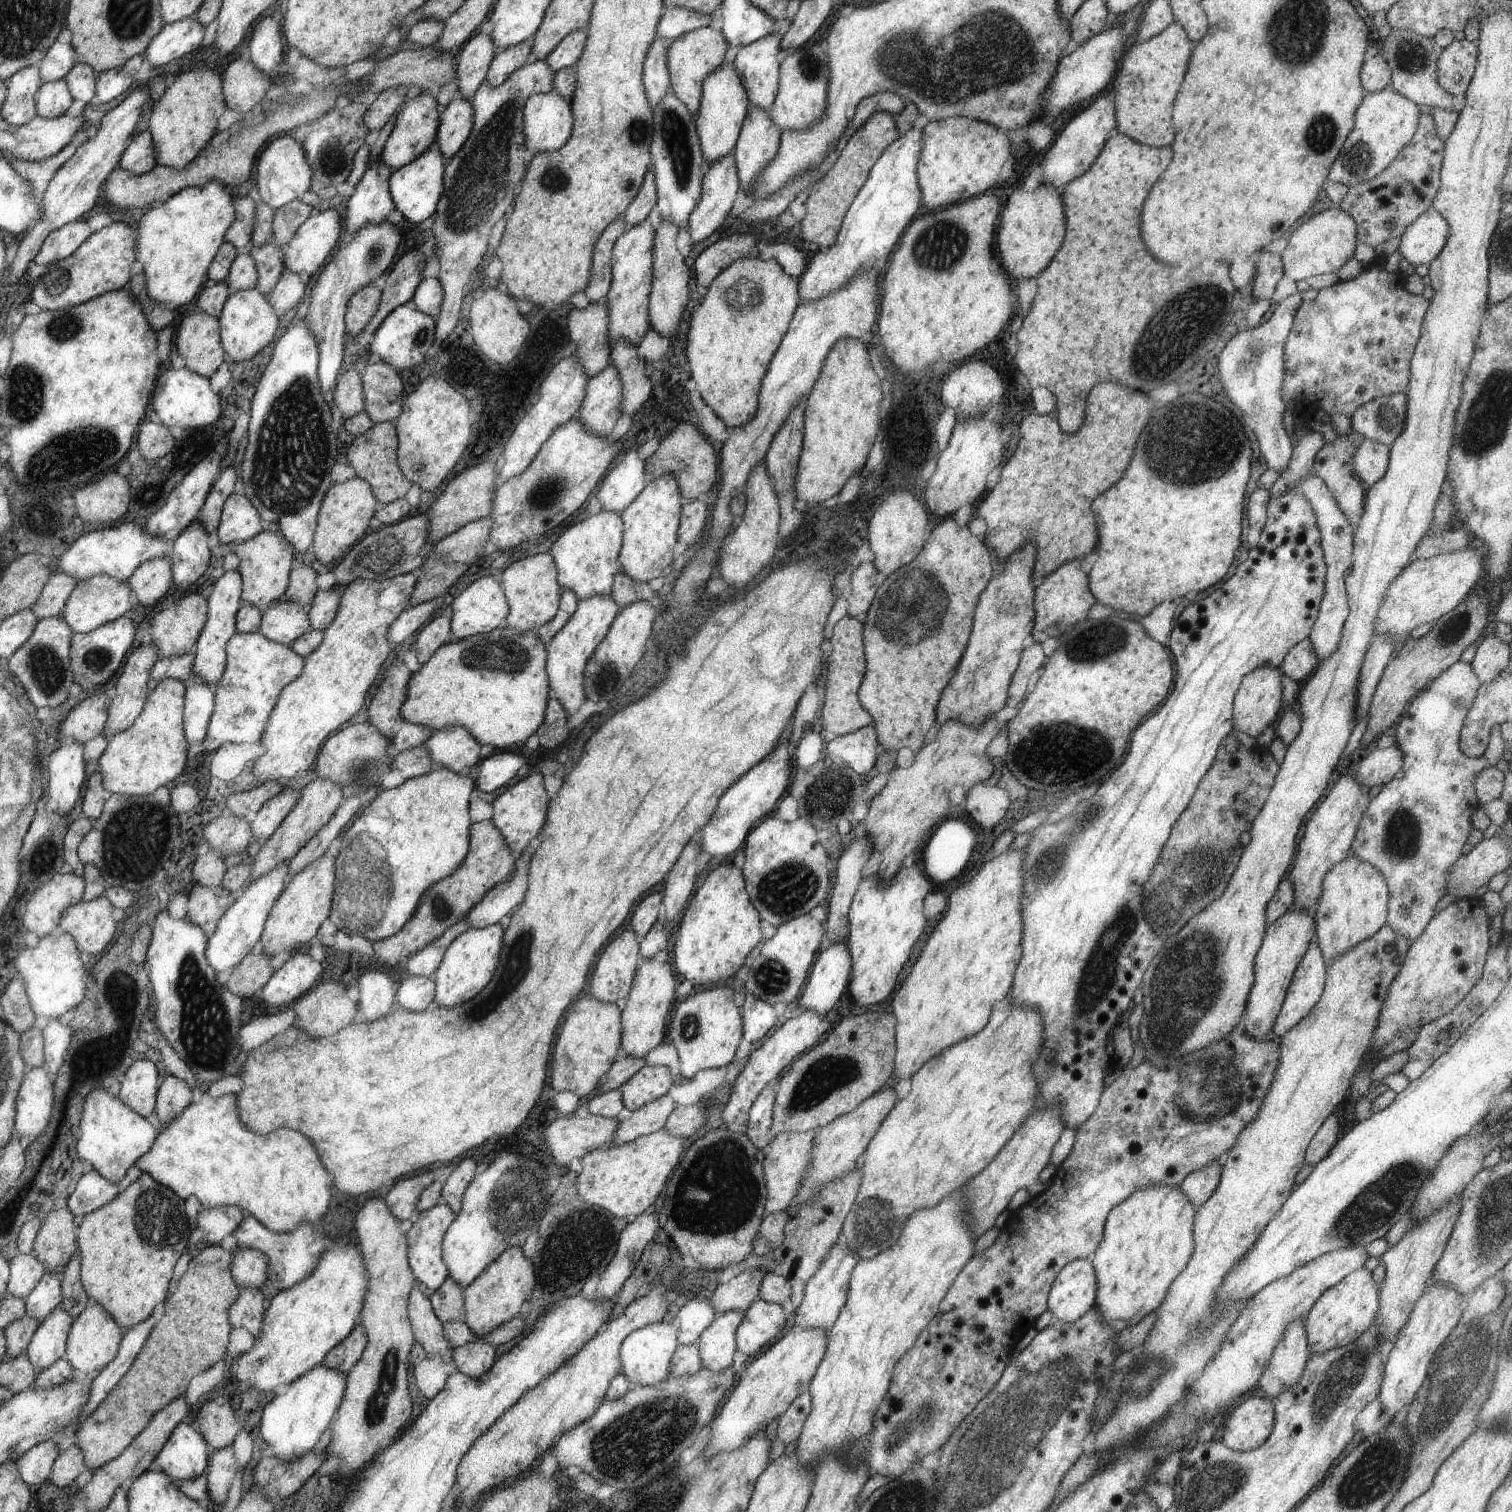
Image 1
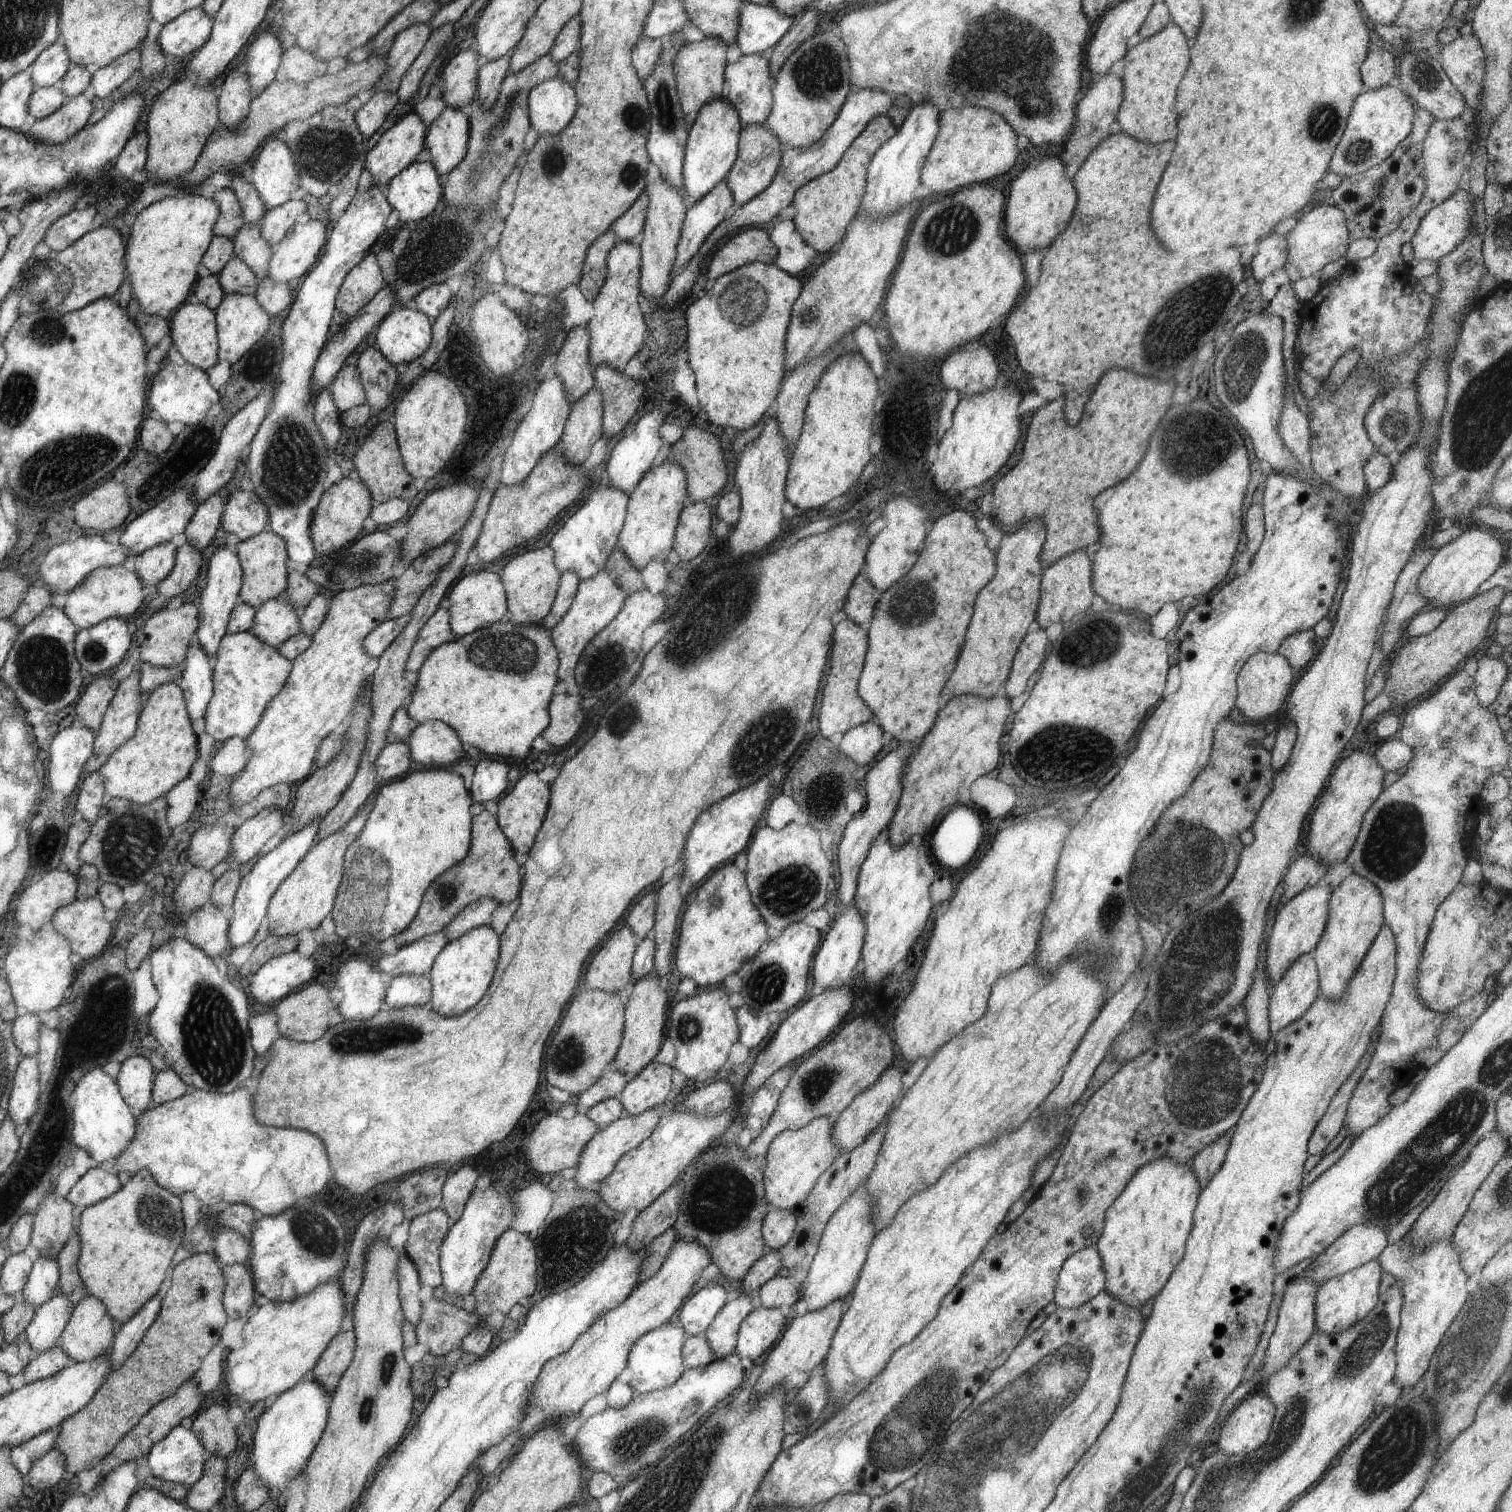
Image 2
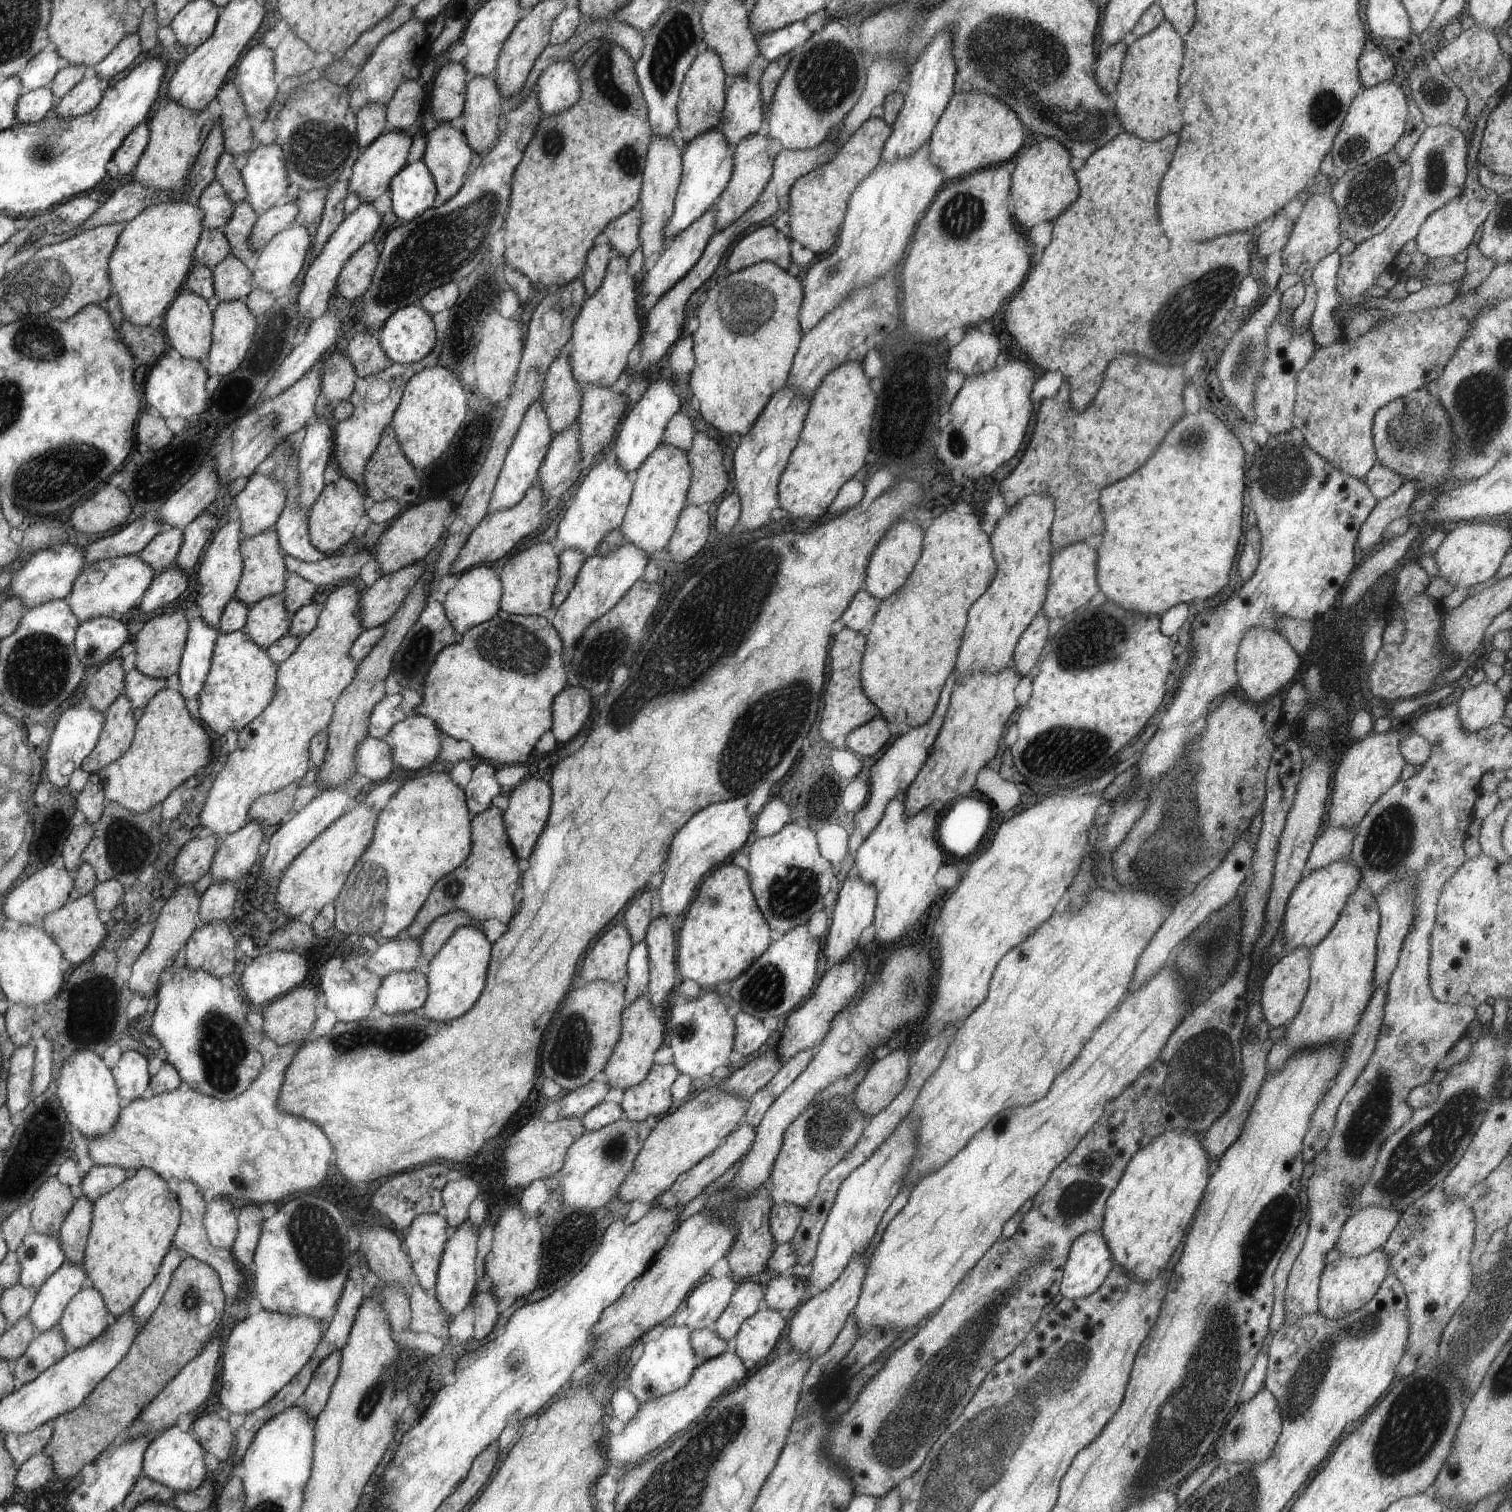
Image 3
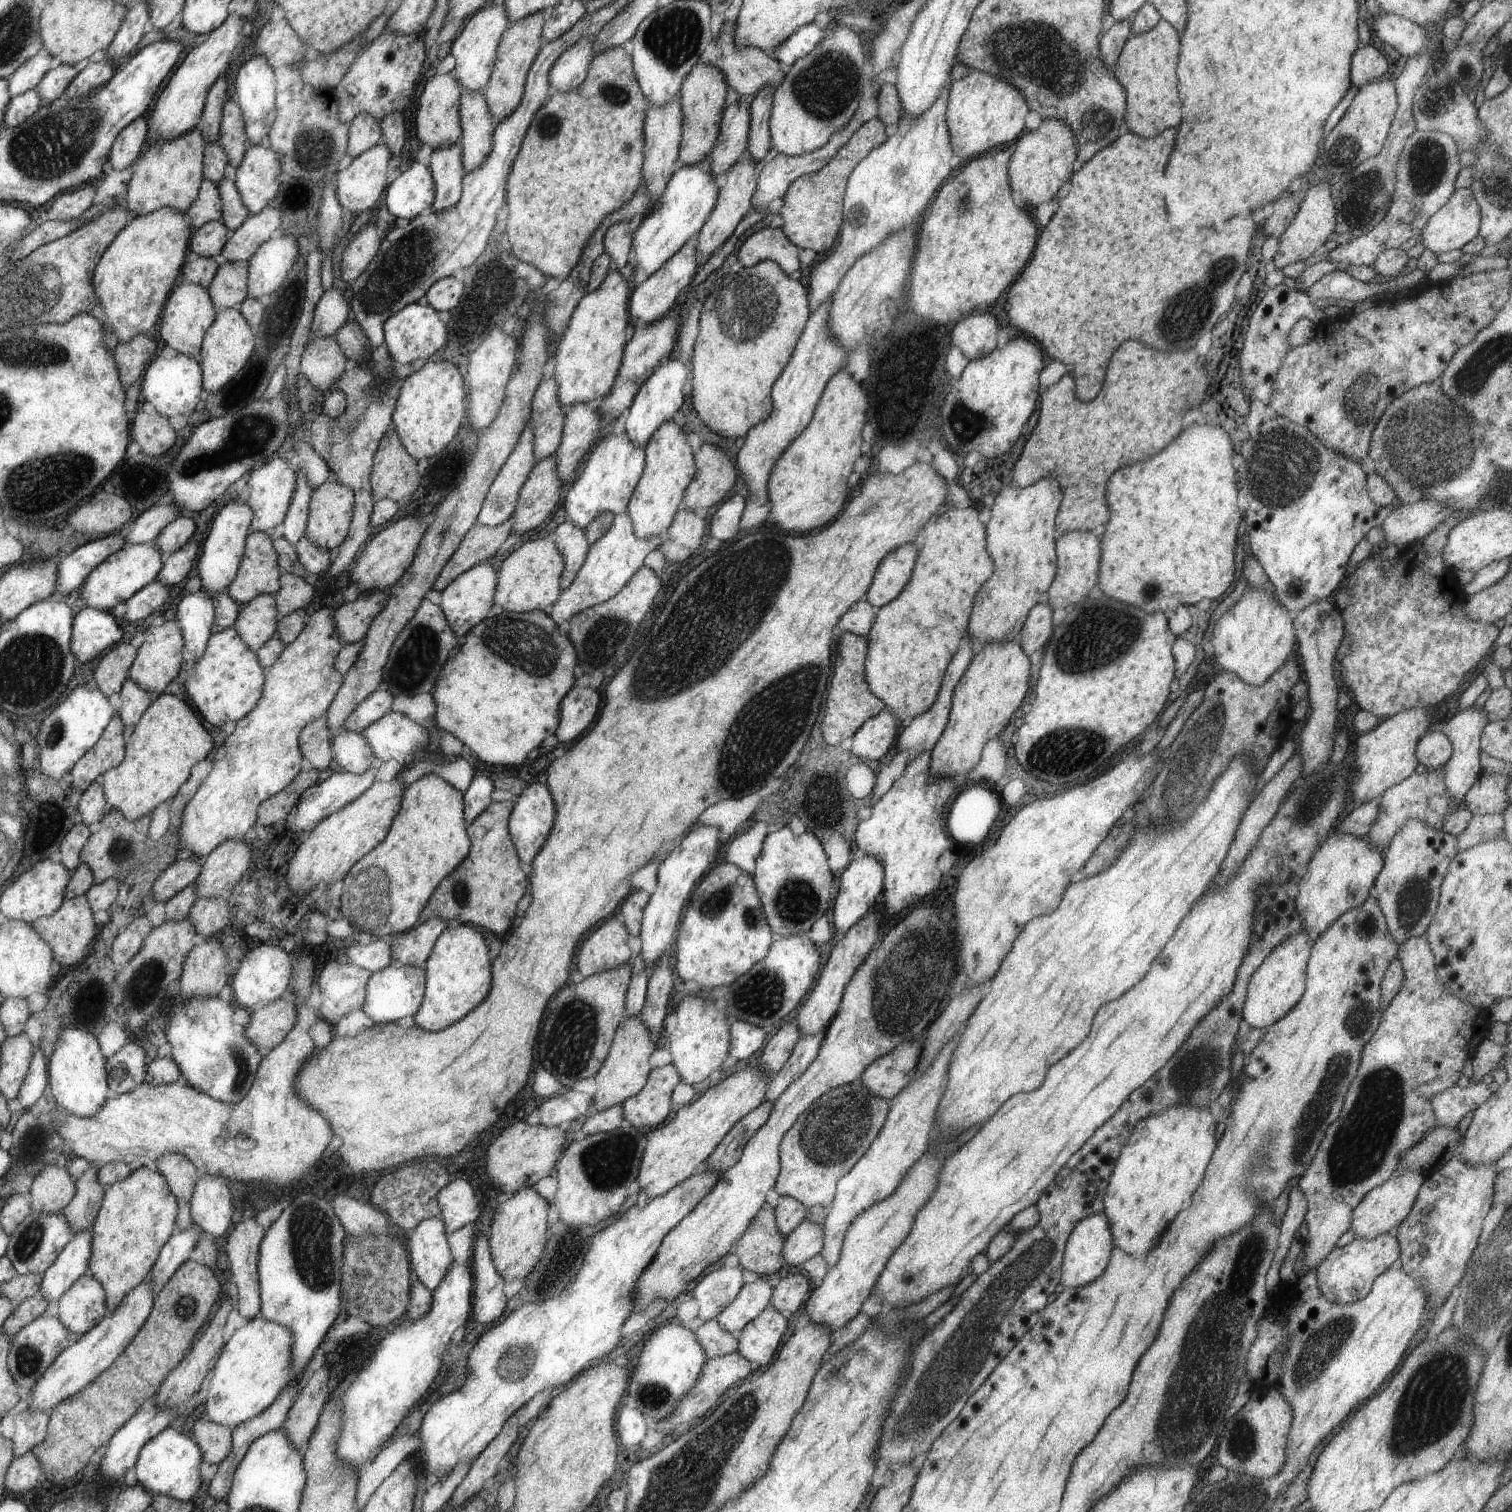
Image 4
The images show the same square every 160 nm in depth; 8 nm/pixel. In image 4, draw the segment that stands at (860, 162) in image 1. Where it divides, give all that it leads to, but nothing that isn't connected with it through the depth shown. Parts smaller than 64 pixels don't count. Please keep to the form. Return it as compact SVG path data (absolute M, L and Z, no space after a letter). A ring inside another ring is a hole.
M882 82L877 92L878 115L873 120L858 128L846 146L838 150L838 154L825 166L822 166L814 174L804 174L796 178L786 195L783 197L784 206L780 209L781 216L785 219L784 227L781 228L788 240L799 249L810 249L816 254L826 254L841 231L843 217L843 201L845 198L847 181L850 174L856 168L860 160L864 160L874 148L884 144L886 136L886 125L897 124L902 115L902 106L898 97L897 89L893 84Z

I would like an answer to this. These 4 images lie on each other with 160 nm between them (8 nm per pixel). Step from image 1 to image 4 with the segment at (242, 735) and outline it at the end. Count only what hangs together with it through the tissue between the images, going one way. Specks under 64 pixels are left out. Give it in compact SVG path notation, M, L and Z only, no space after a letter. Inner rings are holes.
M236 629L214 632L206 644L202 658L188 669L184 686L191 703L202 713L212 726L222 728L228 720L238 722L244 719L261 699L265 688L265 670L260 666L255 652L246 647Z

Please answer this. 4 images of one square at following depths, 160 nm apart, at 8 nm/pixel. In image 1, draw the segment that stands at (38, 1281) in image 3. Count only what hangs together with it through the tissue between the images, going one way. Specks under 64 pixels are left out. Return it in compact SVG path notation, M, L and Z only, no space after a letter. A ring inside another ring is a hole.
M45 1272L36 1288L25 1298L27 1315L36 1318L38 1325L60 1306L64 1298L61 1284L56 1274Z

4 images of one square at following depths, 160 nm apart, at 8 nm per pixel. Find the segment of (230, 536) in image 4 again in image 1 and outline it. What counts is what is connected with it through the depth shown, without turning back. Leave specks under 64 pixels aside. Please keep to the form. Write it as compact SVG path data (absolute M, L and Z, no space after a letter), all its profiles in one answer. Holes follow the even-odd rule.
M237 570L228 571L213 586L214 591L208 599L208 622L197 640L196 665L193 667L193 675L215 687L222 675L225 674L227 642L237 633L237 612L242 606L240 600L244 590L244 580L242 580L242 576Z

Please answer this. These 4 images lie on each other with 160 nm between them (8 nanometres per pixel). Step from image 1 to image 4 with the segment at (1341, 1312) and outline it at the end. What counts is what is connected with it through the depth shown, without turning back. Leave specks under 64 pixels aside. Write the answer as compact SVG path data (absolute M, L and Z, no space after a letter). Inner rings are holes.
M1393 1232L1378 1235L1372 1240L1356 1237L1343 1248L1334 1247L1316 1268L1319 1292L1331 1303L1356 1303L1368 1296L1373 1282L1380 1274L1399 1264L1400 1253L1401 1248Z

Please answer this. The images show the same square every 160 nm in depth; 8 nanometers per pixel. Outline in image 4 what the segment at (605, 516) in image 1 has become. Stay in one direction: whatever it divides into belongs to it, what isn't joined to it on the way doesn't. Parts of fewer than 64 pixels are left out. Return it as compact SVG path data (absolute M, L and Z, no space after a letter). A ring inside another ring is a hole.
M609 433L603 437L587 456L577 483L566 488L564 510L568 522L584 531L598 515L605 512L611 512L614 516L624 515L645 470L645 460L645 448L635 445L626 434L616 436Z

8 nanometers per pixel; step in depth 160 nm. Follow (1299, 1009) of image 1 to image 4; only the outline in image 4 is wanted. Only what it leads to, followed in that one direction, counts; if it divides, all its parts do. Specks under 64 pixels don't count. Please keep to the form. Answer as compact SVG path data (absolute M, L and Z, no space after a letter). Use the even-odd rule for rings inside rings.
M1300 930L1288 938L1281 946L1275 948L1251 976L1247 988L1243 1020L1248 1027L1268 1028L1278 1022L1295 1004L1306 990L1306 969L1314 941L1308 933Z

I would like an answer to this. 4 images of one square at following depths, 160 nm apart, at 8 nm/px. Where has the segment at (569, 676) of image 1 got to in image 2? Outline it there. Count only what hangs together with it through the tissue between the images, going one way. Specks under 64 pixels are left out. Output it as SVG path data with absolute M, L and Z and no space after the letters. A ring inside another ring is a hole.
M604 570L591 579L581 581L578 585L573 603L564 618L551 630L554 644L559 652L558 676L564 682L569 676L576 676L577 664L584 654L585 648L593 638L617 618L618 612L628 598L613 581L611 574Z

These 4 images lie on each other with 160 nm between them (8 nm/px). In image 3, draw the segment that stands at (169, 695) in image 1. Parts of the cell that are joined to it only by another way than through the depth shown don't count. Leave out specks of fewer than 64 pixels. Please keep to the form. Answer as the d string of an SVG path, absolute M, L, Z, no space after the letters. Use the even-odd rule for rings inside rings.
M166 687L157 691L144 707L144 713L138 720L137 736L130 750L100 772L90 775L83 790L76 795L77 809L84 813L86 822L91 824L95 824L102 816L106 800L123 804L135 813L149 811L160 804L172 791L182 786L191 776L196 776L202 771L210 760L212 760L212 750L210 750L208 732L188 714L182 695L178 694L176 689Z

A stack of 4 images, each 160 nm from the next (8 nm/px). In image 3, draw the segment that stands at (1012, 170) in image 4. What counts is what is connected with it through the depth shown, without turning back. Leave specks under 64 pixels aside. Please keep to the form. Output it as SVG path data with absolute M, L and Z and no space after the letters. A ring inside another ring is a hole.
M1046 137L1020 153L1020 158L1014 158L1017 165L1011 175L1010 192L1015 200L1014 218L1027 234L1040 223L1056 220L1078 198L1080 190L1075 172L1068 165L1072 156L1060 141Z

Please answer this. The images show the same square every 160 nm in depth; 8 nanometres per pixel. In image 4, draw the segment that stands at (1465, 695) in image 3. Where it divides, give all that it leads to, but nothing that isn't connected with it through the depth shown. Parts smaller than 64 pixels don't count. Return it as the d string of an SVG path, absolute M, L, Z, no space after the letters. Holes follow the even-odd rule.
M1473 705L1470 708L1466 708L1466 710L1460 710L1458 714L1454 714L1452 719L1448 720L1444 724L1444 728L1442 728L1442 733L1450 740L1453 747L1451 758L1446 764L1445 782L1447 790L1451 797L1459 804L1459 808L1468 790L1471 790L1472 786L1482 776L1480 769L1481 735L1489 725L1490 722L1487 719L1485 709L1483 707L1476 708Z

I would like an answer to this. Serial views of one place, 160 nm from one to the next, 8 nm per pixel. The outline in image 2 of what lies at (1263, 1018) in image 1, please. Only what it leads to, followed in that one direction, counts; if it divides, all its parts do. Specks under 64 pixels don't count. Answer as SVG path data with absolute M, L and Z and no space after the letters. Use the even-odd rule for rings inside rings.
M1322 885L1322 887L1306 887L1276 911L1274 924L1268 930L1267 941L1265 942L1267 944L1265 972L1270 988L1284 976L1284 973L1299 956L1312 952L1318 944L1328 920L1329 896L1332 891L1332 887L1325 885Z

